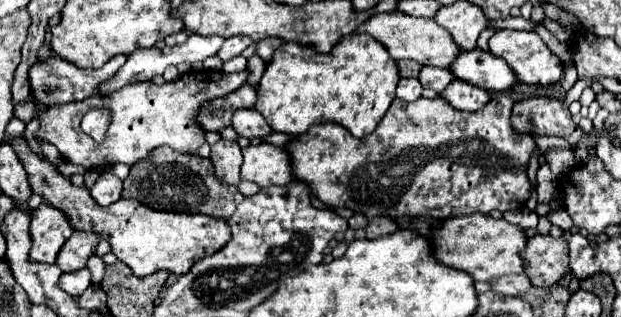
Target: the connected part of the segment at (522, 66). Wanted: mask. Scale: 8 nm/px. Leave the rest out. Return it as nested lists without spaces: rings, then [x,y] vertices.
[[[497,31],[489,39],[489,53],[493,57],[501,57],[511,67],[519,83],[533,83],[547,87],[557,83],[563,75],[561,59],[555,53],[551,53],[551,49],[541,41],[541,37],[535,31]]]

